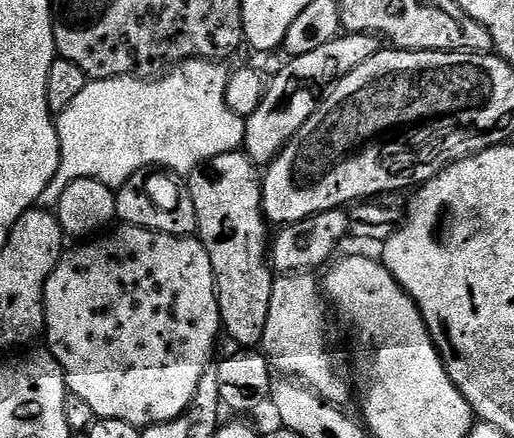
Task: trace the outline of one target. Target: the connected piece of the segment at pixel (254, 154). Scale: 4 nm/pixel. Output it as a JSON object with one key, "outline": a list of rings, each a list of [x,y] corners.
{"outline":[[[344,32],[330,40],[330,44],[322,44],[322,48],[315,52],[288,58],[285,66],[273,76],[272,83],[267,83],[257,110],[246,118],[243,149],[248,157],[257,164],[270,163],[316,111],[317,101],[328,87],[340,75],[348,74],[358,68],[358,64],[370,60],[370,56],[374,56],[377,49],[377,35]]]}

